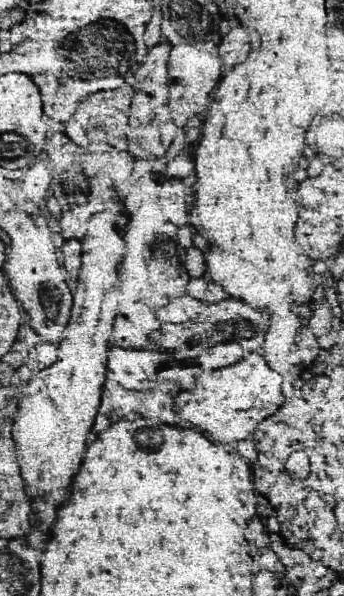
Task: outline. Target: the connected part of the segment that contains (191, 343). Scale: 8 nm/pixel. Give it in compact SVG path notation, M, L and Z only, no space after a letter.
M224 298L220 302L214 304L206 304L204 312L200 312L200 316L196 316L196 320L186 320L182 324L162 324L160 332L160 348L164 348L164 352L168 352L168 356L172 356L172 360L184 360L186 364L196 364L198 356L202 352L206 352L208 348L222 344L222 342L232 342L238 344L238 348L246 354L246 352L258 352L262 350L262 342L268 330L268 320L266 314L248 306L244 300L236 300L236 298Z

